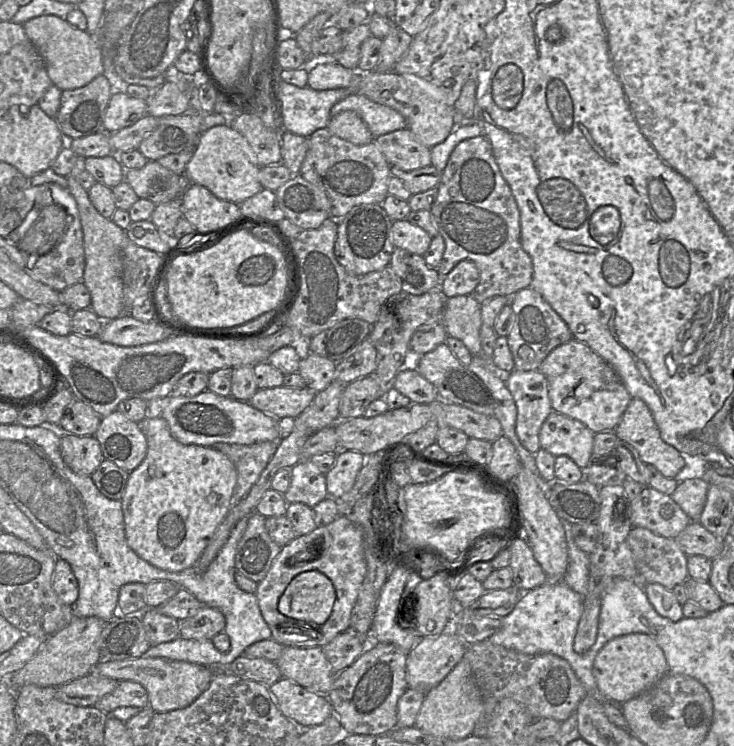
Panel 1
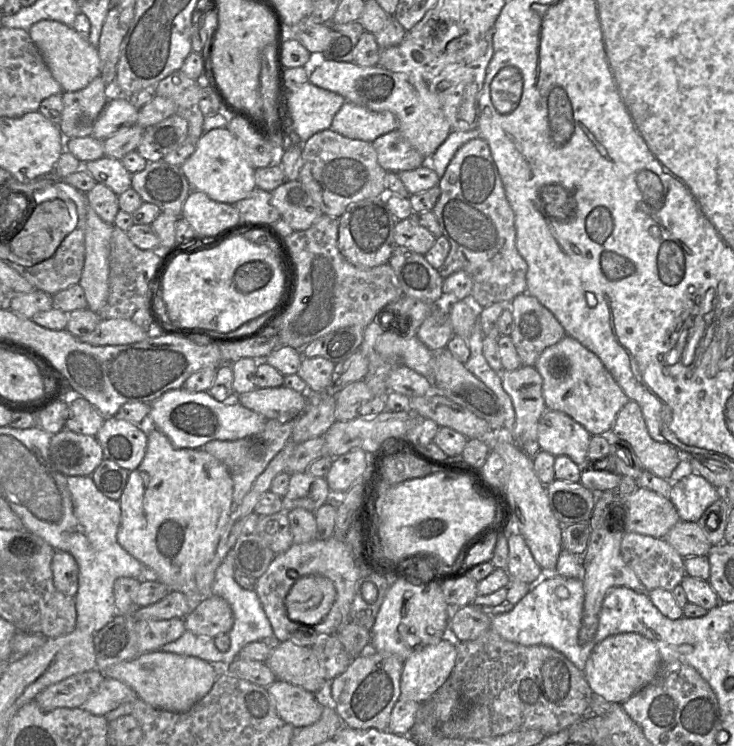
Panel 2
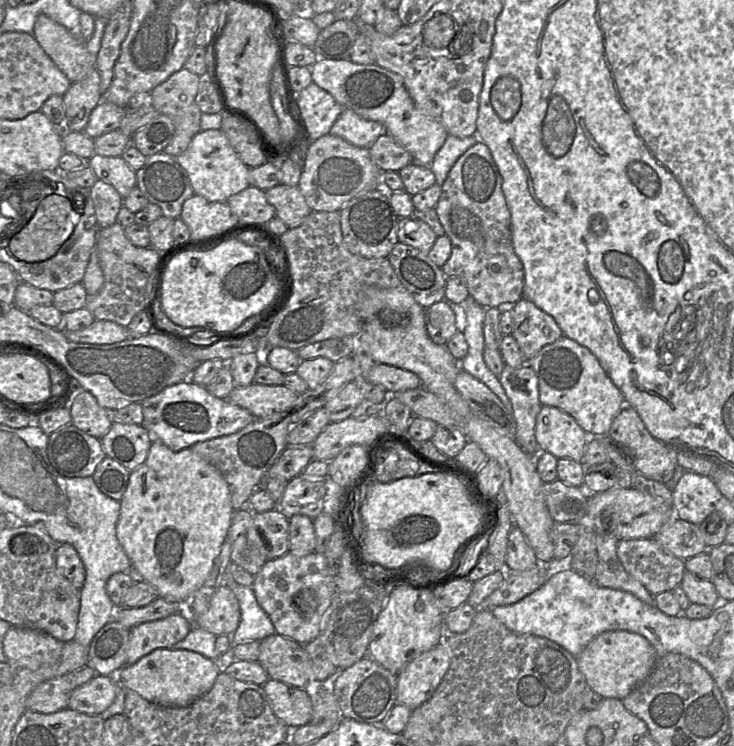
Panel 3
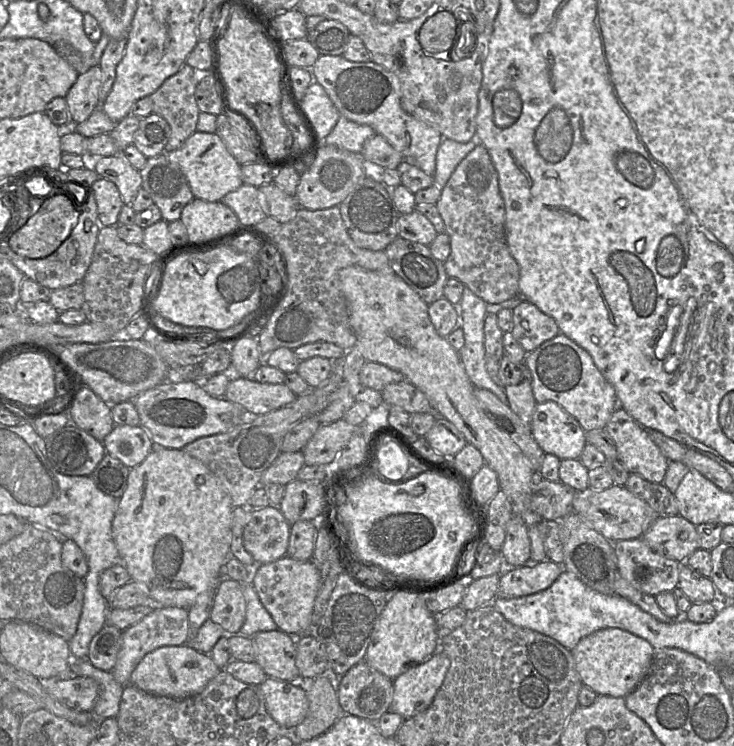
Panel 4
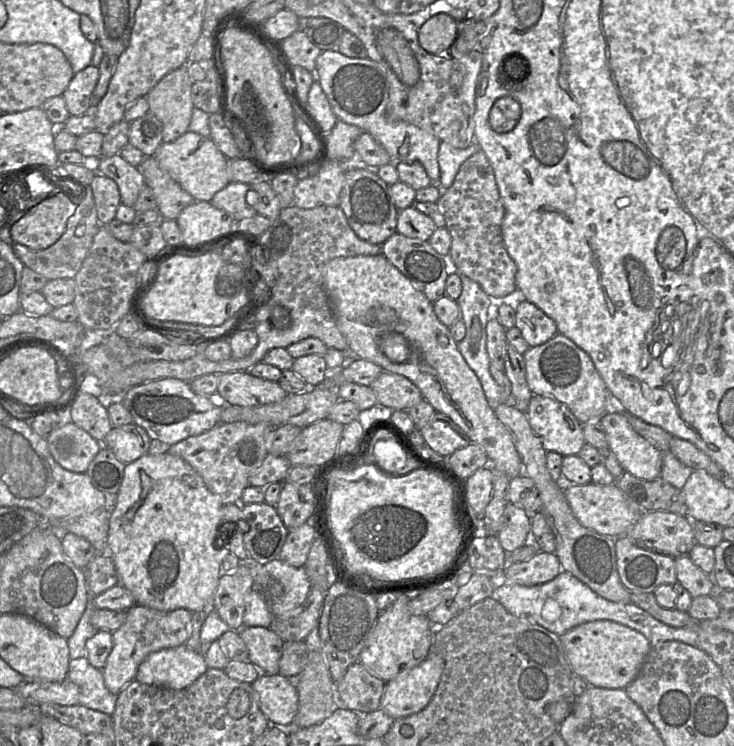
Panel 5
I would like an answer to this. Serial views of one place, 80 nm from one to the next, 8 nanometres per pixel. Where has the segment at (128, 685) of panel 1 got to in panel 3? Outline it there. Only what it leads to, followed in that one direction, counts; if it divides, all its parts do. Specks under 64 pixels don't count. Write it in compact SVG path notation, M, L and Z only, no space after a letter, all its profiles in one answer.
M97 675L72 691L68 708L89 715L100 715L113 703L116 693L117 677Z

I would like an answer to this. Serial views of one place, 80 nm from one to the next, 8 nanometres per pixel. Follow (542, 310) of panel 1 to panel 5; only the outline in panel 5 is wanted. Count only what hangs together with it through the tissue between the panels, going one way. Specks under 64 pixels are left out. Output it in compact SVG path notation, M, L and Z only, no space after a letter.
M526 299L517 306L515 314L515 327L530 347L541 345L558 333L555 321Z

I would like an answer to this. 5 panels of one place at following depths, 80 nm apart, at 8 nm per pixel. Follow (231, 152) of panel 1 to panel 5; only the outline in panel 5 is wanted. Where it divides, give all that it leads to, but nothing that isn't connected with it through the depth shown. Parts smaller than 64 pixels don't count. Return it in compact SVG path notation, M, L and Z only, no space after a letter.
M187 131L173 142L162 142L153 157L161 169L166 171L196 201L211 202L214 195L230 183L228 159L217 148L211 138Z

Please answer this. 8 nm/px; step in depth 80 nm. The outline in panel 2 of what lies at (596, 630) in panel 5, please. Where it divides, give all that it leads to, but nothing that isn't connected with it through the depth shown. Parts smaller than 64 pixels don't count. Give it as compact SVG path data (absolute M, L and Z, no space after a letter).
M628 632L601 641L591 652L583 672L594 694L611 704L622 704L650 684L662 664L661 654L653 641L639 633Z

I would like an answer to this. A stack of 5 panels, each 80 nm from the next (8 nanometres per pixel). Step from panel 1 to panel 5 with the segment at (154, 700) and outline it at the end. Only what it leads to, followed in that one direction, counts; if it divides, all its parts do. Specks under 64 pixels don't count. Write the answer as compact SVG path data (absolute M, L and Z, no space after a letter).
M183 644L149 654L138 667L135 679L146 685L182 690L207 669L203 652Z

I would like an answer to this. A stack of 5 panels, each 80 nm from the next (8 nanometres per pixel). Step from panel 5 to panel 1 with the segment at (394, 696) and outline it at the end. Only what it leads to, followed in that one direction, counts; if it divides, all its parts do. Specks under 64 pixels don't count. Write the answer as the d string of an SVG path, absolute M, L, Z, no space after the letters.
M456 634L426 637L408 653L408 688L425 694L436 687L462 660L466 646Z

